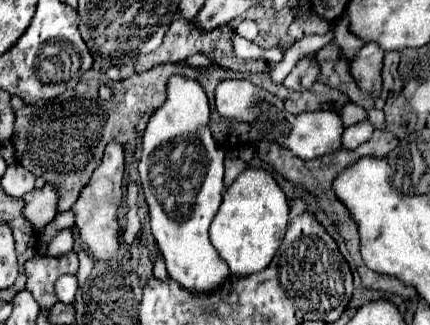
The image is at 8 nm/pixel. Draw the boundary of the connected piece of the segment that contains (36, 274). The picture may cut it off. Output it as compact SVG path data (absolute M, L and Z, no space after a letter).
M74 252L60 256L60 258L48 258L48 256L34 256L24 266L26 270L26 290L32 292L36 302L44 308L52 308L56 304L54 294L54 280L62 274L76 274L78 272L78 256Z

